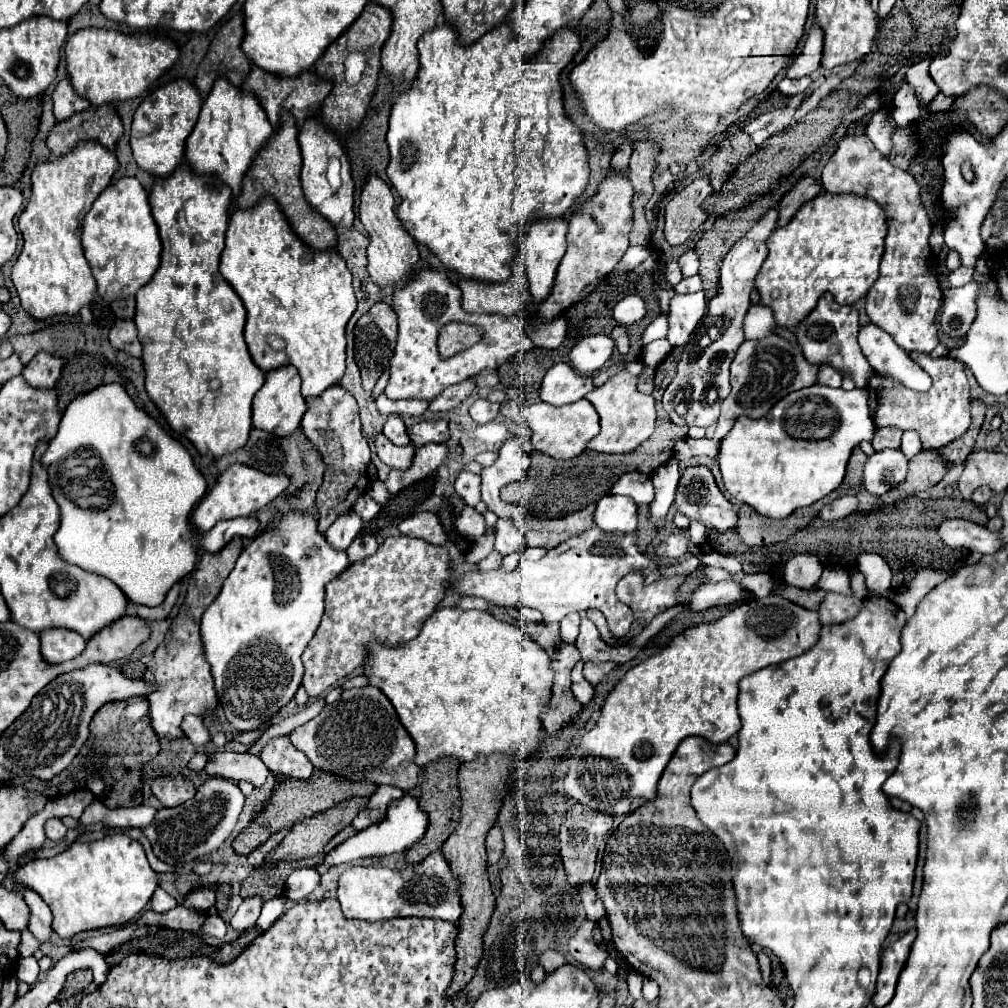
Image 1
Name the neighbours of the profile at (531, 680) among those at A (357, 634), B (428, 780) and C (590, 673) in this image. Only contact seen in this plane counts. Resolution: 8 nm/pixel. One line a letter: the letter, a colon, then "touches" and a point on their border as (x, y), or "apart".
A: touches (397, 644)
B: touches (444, 756)
C: apart

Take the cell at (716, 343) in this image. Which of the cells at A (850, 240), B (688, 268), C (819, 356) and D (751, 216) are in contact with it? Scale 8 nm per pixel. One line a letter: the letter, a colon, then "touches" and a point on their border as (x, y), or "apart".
A: touches (765, 258)
B: apart
C: apart
D: touches (731, 247)

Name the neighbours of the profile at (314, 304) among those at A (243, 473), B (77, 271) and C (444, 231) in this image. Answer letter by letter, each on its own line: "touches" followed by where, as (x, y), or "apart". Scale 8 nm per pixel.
A: apart
B: apart
C: apart

